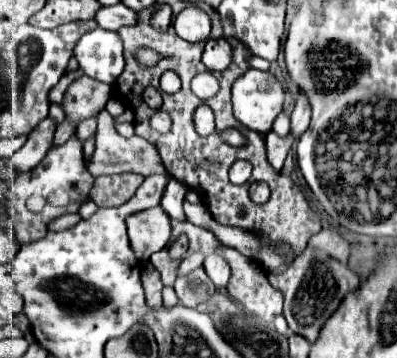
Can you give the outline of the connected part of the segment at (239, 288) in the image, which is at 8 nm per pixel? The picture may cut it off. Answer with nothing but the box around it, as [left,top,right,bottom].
[219,249,283,323]

